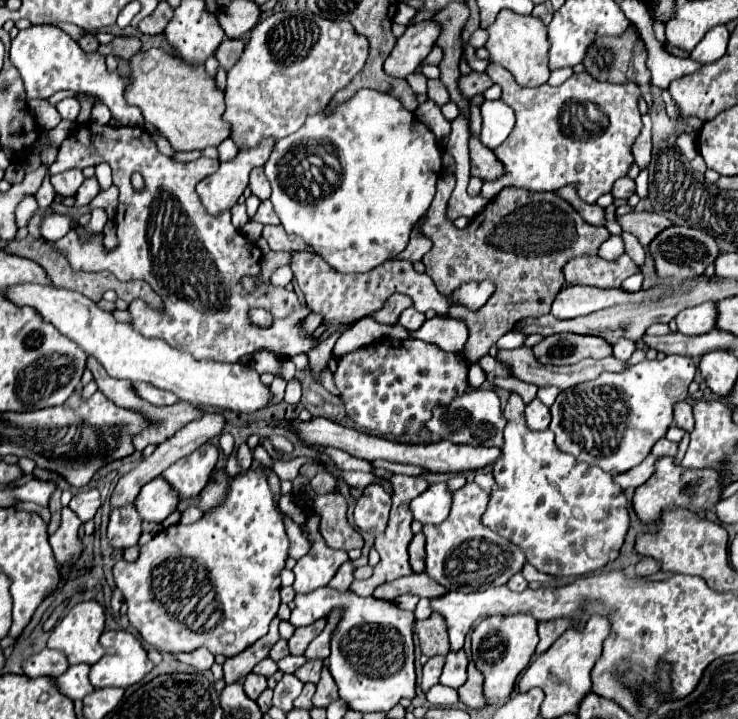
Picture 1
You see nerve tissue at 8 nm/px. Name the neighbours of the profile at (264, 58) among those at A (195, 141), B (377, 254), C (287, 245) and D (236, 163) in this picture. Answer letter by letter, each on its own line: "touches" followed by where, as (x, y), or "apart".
A: touches (223, 114)
B: touches (302, 125)
C: apart
D: touches (258, 142)

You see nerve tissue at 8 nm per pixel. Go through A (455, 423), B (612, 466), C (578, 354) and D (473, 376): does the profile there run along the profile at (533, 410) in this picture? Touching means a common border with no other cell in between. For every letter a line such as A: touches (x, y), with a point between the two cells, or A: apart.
A: apart
B: touches (550, 417)
C: apart
D: apart

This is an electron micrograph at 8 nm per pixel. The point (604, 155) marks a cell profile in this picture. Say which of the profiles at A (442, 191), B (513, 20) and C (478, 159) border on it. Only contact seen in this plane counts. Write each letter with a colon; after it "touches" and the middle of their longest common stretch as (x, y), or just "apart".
A: touches (524, 189)
B: touches (513, 76)
C: touches (500, 166)

